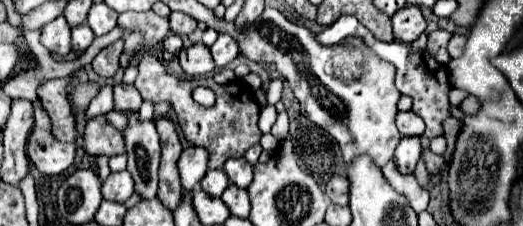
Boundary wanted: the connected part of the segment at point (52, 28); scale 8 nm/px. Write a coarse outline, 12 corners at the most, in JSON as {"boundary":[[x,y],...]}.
{"boundary":[[65,17],[41,29],[41,43],[57,55],[71,51]]}

